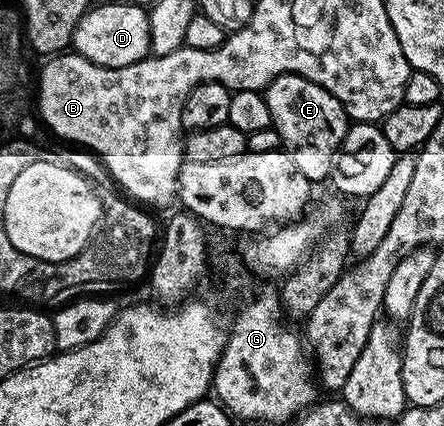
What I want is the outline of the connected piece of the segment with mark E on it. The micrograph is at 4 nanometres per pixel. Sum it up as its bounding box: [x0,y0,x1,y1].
[264,74,351,184]

